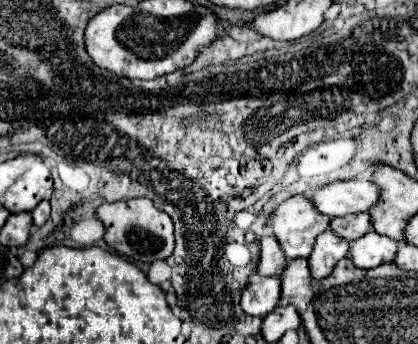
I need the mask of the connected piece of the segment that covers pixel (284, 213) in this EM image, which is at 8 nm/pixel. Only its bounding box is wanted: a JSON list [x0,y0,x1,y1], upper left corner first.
[268,194,330,260]

